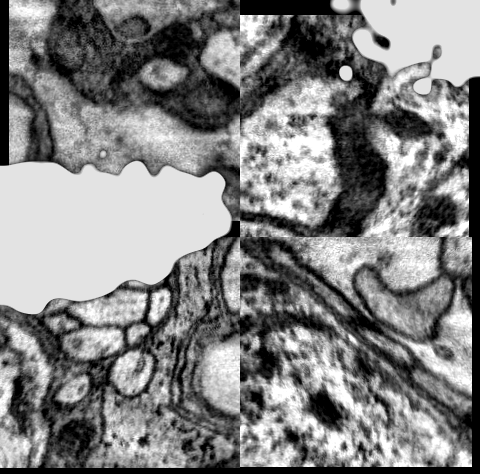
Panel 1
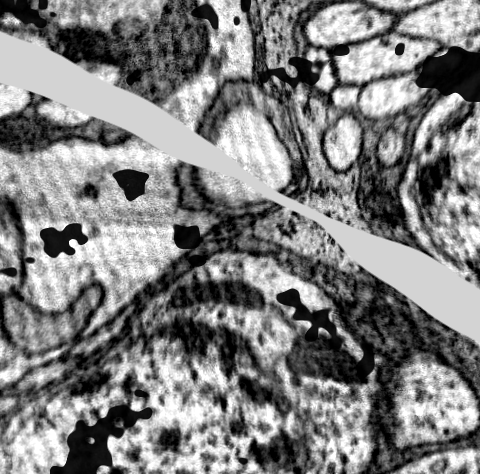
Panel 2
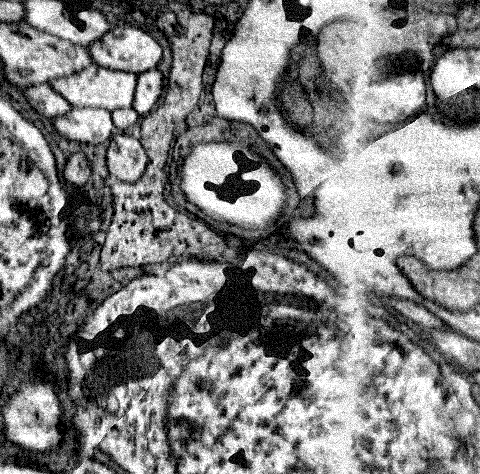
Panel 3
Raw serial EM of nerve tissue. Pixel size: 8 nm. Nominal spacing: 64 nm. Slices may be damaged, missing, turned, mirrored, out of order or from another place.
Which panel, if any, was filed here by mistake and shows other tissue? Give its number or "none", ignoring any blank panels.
none

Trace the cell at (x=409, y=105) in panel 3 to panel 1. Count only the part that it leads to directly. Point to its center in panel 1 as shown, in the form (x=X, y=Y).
(x=161, y=74)

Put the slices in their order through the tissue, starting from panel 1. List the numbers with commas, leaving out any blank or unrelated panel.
1, 2, 3

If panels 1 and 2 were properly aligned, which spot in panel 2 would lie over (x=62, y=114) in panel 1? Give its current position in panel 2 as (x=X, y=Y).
(x=188, y=118)

